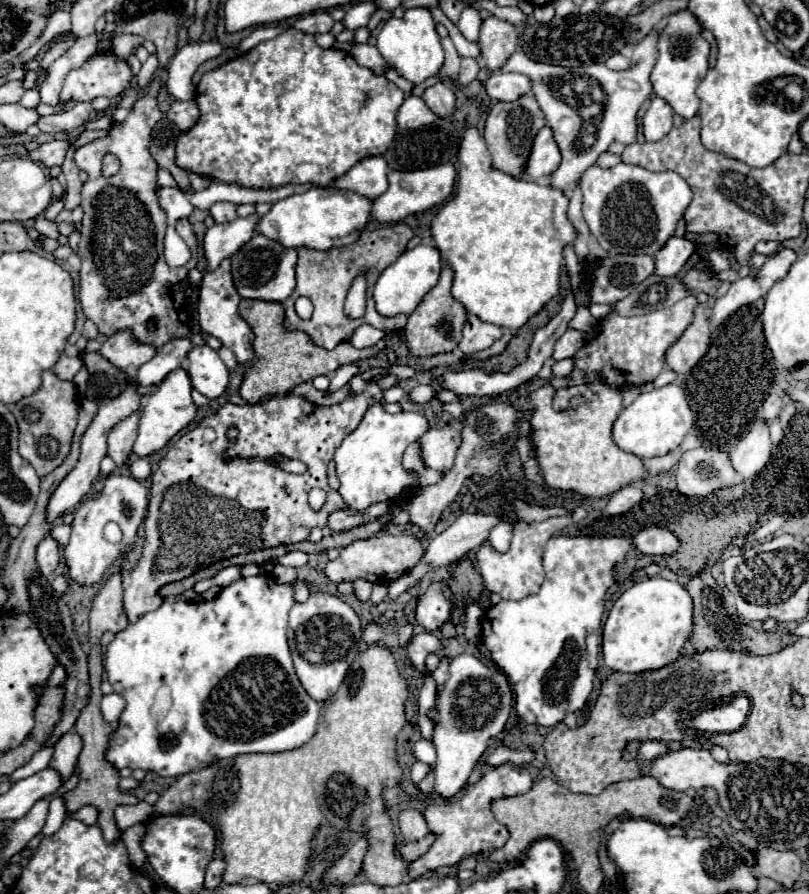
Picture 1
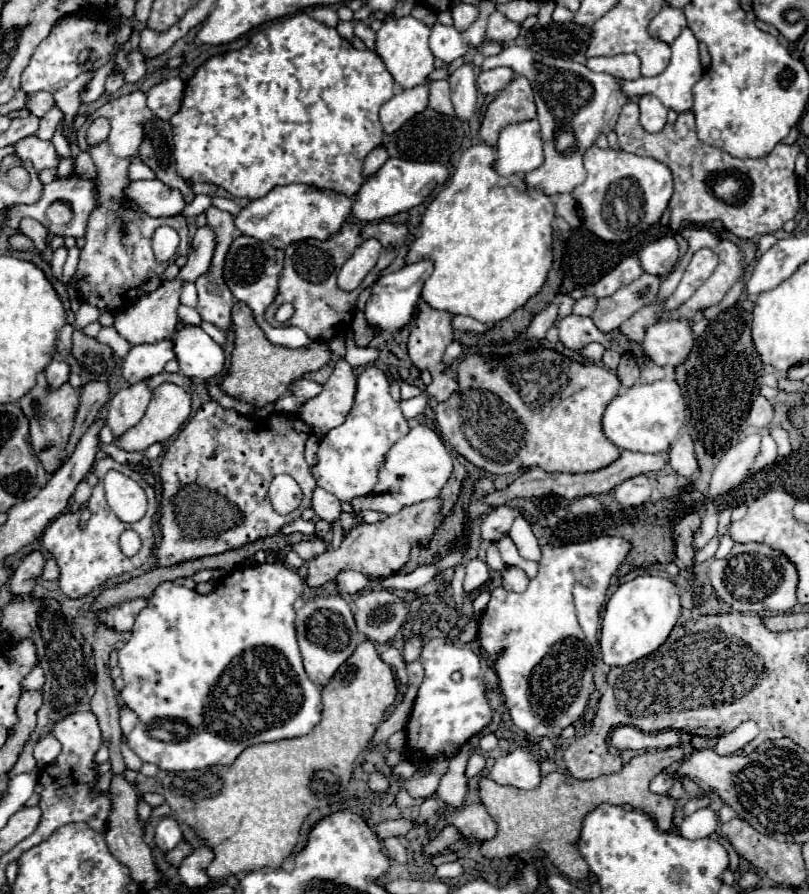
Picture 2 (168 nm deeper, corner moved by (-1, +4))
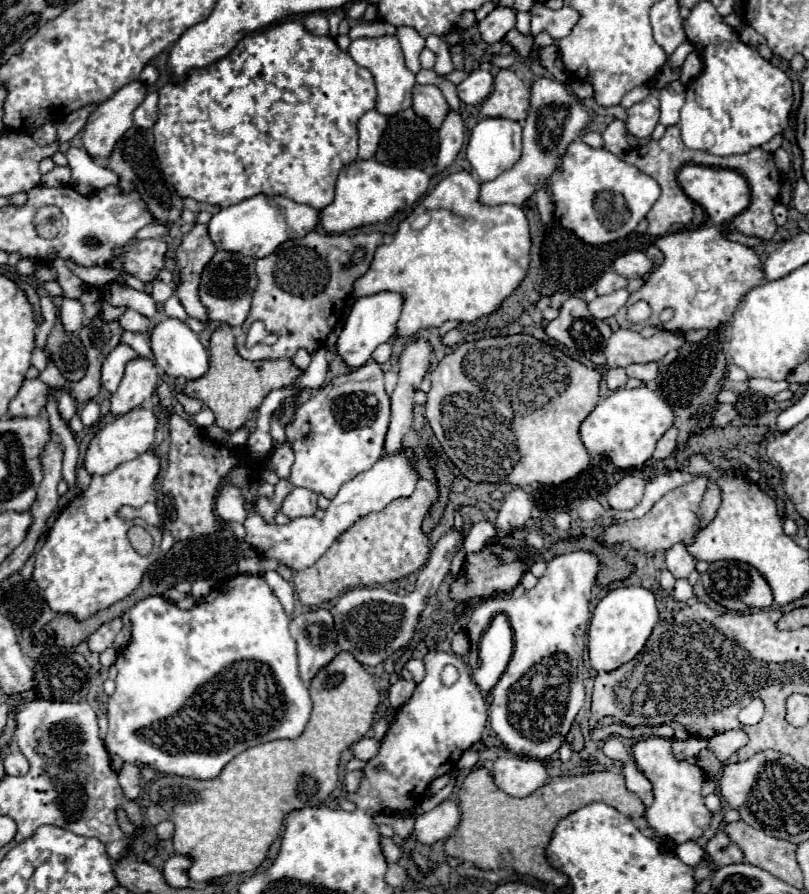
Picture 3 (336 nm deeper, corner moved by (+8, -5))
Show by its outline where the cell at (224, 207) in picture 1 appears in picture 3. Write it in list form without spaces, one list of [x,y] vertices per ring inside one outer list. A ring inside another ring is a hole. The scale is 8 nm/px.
[[[196,224],[184,236],[182,244],[176,250],[176,266],[182,278],[182,284],[176,290],[176,294],[182,306],[186,308],[188,316],[200,322],[208,322],[208,310],[204,308],[198,294],[200,276],[204,266],[210,262],[214,254],[216,254],[216,244],[212,244],[206,224]]]

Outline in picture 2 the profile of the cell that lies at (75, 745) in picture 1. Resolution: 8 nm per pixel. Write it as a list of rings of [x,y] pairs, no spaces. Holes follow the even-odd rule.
[[[45,735],[37,741],[33,749],[33,757],[37,761],[37,767],[47,767],[49,763],[55,761],[55,757],[61,753],[61,743],[53,735]]]

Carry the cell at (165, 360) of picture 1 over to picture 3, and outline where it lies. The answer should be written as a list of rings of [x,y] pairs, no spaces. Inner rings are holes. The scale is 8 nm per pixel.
[[[118,344],[110,354],[108,358],[104,360],[102,364],[102,386],[112,394],[118,390],[118,384],[124,376],[124,370],[126,370],[126,364],[130,360],[136,360],[138,354],[136,350],[132,350],[130,346],[124,346],[124,344]]]

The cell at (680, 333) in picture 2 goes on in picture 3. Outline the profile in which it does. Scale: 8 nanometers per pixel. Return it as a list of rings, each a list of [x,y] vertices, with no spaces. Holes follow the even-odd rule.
[[[620,328],[612,334],[604,350],[606,366],[626,368],[630,364],[650,364],[650,362],[660,364],[670,350],[676,350],[682,344],[684,344],[682,334],[658,332],[650,338],[644,338],[640,336],[640,332]]]

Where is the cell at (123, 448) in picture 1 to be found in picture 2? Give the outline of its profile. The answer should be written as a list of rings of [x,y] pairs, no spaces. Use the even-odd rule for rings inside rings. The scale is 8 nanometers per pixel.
[[[145,381],[129,385],[117,391],[109,401],[109,415],[107,425],[113,429],[113,435],[119,437],[133,425],[137,425],[151,401],[153,391],[147,387]]]

